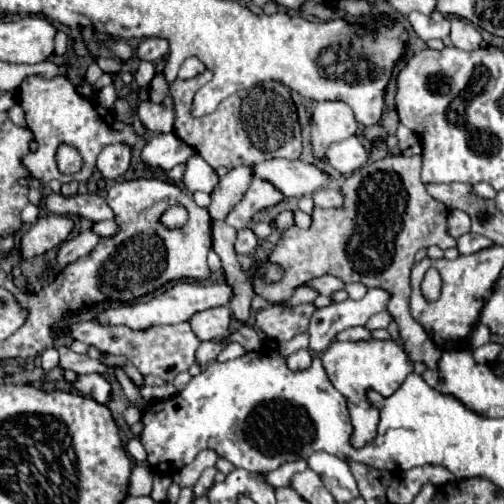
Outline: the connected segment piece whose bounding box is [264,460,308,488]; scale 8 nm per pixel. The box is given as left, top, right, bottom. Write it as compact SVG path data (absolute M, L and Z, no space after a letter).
M292 460L292 462L282 464L280 468L276 468L276 470L268 472L264 478L266 478L266 480L268 480L268 484L270 484L270 486L274 486L274 488L290 486L290 478L292 478L296 472L302 472L302 470L306 470L306 468L308 468L306 460Z

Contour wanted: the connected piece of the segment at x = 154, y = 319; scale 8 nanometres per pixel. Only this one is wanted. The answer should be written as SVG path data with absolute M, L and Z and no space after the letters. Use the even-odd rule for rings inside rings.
M176 282L174 286L166 288L162 294L154 296L148 302L138 302L132 306L118 306L118 308L106 308L96 314L98 324L104 326L128 326L132 330L148 330L152 326L160 324L180 324L190 320L196 312L216 308L216 306L226 306L230 304L232 298L232 288L228 284L192 284L192 282Z

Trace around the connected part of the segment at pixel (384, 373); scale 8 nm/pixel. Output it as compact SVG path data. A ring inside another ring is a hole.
M394 340L332 342L330 348L322 354L322 364L324 364L334 388L348 398L348 410L350 410L350 418L354 424L352 446L360 448L360 446L372 442L376 436L376 426L380 422L380 410L372 408L366 394L370 388L382 396L392 396L392 392L396 392L396 388L410 374L410 360L408 360L406 352Z

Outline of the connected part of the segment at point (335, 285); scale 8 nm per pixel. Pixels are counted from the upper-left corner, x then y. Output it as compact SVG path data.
M320 276L320 278L310 280L308 284L312 288L316 288L320 294L326 294L326 296L330 296L330 294L334 294L338 290L344 290L344 282L340 278L336 278L336 276Z

